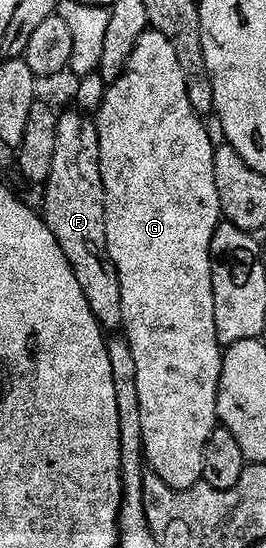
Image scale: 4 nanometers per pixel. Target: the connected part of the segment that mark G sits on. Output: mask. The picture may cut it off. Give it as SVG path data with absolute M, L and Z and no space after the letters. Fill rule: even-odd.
M148 29L141 36L133 56L129 56L129 64L117 81L110 83L107 94L103 97L97 111L99 127L99 151L101 152L101 180L105 184L105 236L107 251L117 268L117 276L121 284L121 308L123 309L122 333L131 345L133 361L137 363L137 397L141 399L141 432L143 433L143 453L145 462L153 473L165 484L175 490L188 490L203 482L203 457L205 444L209 444L209 436L217 428L219 413L219 381L223 367L224 347L217 340L217 320L213 304L213 276L211 275L211 241L215 230L219 227L223 209L217 196L217 184L213 176L213 156L215 147L209 142L206 125L201 115L195 111L189 100L185 72L181 68L181 60L177 60L177 52L173 44L161 32Z

